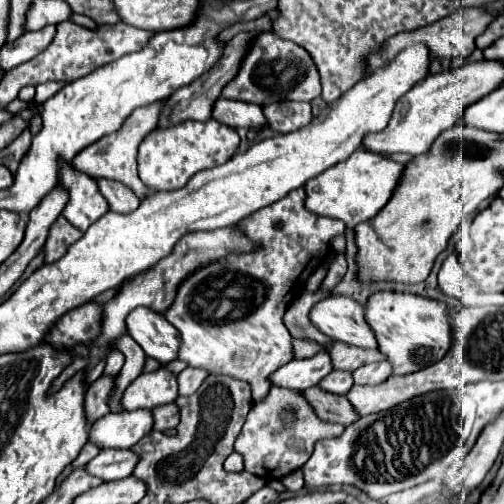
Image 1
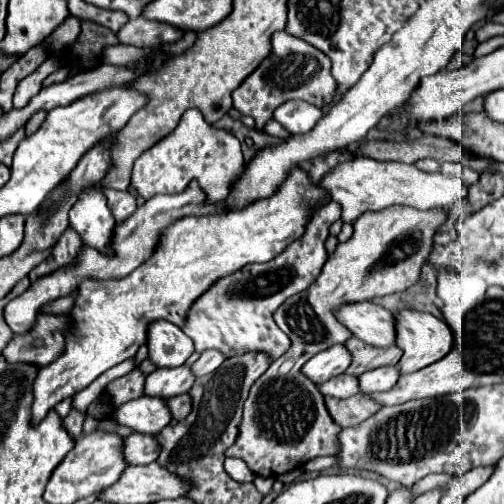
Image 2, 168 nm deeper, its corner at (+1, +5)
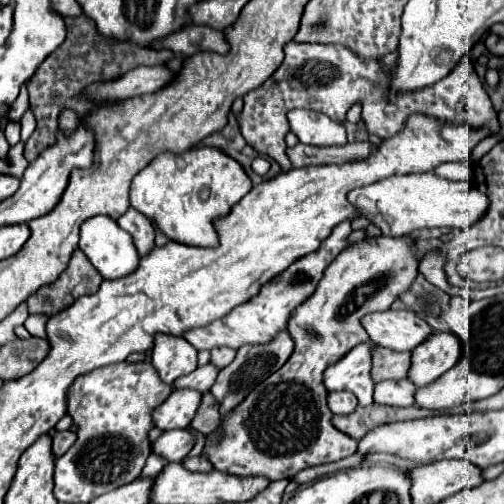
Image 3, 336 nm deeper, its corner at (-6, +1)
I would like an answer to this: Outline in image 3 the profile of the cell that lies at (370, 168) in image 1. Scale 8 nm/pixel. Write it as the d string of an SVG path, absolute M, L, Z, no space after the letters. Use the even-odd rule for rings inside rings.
M413 173L395 175L375 181L365 187L349 191L349 203L357 207L361 215L369 215L383 235L403 237L423 227L447 227L447 229L469 229L487 213L487 195L471 187L467 181L449 181L435 173Z

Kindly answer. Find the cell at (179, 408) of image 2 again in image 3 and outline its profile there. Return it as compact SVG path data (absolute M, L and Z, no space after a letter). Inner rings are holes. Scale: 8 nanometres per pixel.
M205 393L197 409L197 415L191 421L191 427L203 435L211 435L219 427L219 419L219 403L215 401L215 397L211 397L211 393Z

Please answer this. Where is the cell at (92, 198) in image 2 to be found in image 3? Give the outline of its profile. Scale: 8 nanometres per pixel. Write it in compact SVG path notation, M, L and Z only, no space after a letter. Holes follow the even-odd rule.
M105 215L91 217L81 225L79 249L83 249L83 253L87 255L91 265L103 275L103 279L127 277L127 273L139 267L139 253L131 241L131 235L127 235L111 217L105 217Z

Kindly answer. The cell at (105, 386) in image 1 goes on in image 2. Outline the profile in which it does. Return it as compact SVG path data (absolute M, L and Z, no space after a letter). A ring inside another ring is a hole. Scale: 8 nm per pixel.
M72 409L70 415L64 417L64 429L66 429L68 433L72 433L74 437L80 437L80 435L82 435L84 419L86 419L86 413L76 413L76 409Z

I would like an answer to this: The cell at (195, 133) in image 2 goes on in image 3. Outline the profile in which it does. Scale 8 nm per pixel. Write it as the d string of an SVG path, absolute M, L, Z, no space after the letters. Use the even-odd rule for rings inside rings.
M213 147L189 149L181 155L163 153L155 157L131 183L129 205L143 213L169 241L191 247L217 247L219 235L213 219L225 217L251 189L251 179L243 167ZM209 189L209 197L201 199L201 191Z

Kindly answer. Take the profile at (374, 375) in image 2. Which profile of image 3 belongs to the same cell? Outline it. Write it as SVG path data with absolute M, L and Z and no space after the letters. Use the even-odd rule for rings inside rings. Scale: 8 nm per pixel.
M409 379L377 383L375 403L391 407L411 407L415 403L415 385Z

